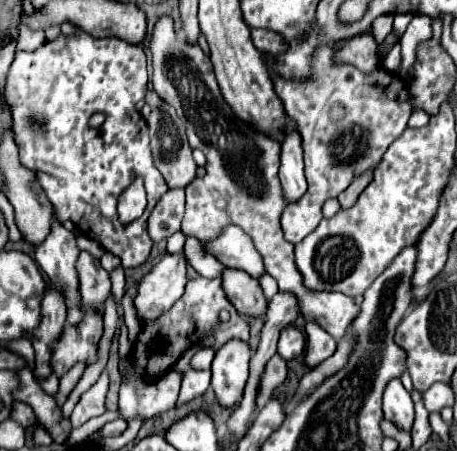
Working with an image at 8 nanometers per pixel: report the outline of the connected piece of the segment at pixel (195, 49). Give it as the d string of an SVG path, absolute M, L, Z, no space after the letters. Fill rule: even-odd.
M161 17L155 25L155 31L153 31L153 37L151 37L151 55L153 55L153 89L157 91L161 101L169 103L177 111L181 121L185 121L189 145L193 149L195 147L201 149L207 157L205 177L195 179L185 189L187 209L185 209L185 217L183 217L183 225L181 225L183 235L185 237L197 237L203 245L207 245L227 225L241 227L253 239L255 249L265 259L267 273L277 279L279 291L293 291L299 297L301 313L303 313L305 321L321 323L321 327L325 327L327 333L331 333L335 341L341 341L341 337L353 325L353 321L355 321L361 307L355 303L353 297L347 297L347 295L335 293L335 291L309 291L301 283L301 273L297 271L295 261L293 261L293 245L283 239L283 231L281 231L281 225L279 225L279 215L281 215L283 207L287 205L283 195L281 195L281 183L279 183L279 175L277 175L277 171L279 171L279 141L257 135L247 123L243 123L241 119L237 119L233 115L231 107L223 101L223 95L221 95L219 85L215 81L211 61L205 59L205 53L201 51L199 45L187 45L185 41L177 39L177 33L173 31L173 21L169 17Z

